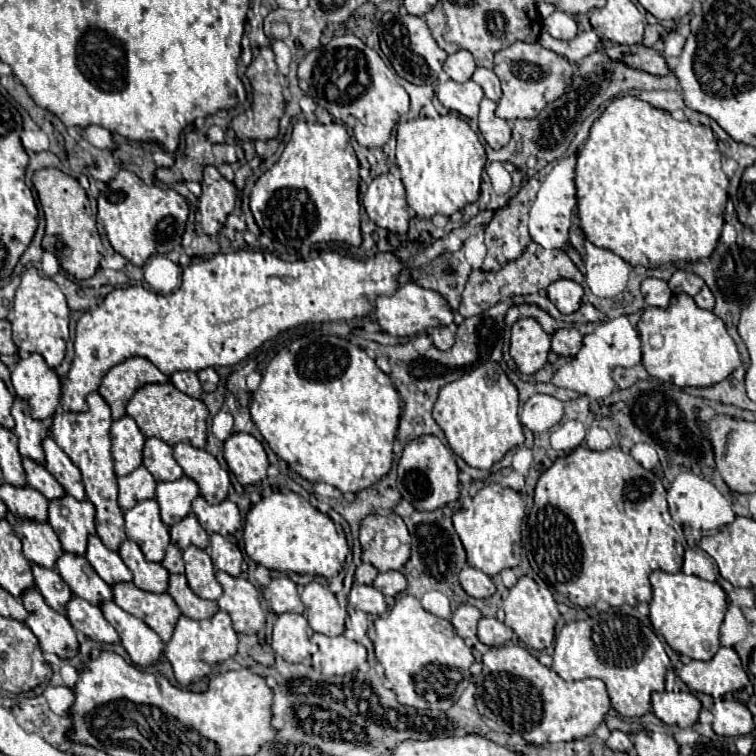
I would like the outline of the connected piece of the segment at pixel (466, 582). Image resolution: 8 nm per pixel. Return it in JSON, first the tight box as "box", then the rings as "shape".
{"box":[460,565,496,597],"shape":[[[470,565],[460,571],[460,585],[470,597],[492,597],[496,593],[494,581]]]}

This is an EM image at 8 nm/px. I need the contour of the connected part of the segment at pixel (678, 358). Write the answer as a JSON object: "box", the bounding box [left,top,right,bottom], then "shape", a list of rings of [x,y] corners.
{"box":[638,295,740,387],"shape":[[[674,295],[666,309],[646,307],[638,323],[642,339],[642,363],[652,377],[668,381],[676,387],[708,387],[726,379],[738,365],[740,353],[728,335],[720,317],[708,309],[700,309],[686,295]]]}

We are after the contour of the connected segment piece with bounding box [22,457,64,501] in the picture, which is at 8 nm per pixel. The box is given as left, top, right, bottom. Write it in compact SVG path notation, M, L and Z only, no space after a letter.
M24 457L22 463L24 463L24 471L26 471L26 481L30 487L38 489L50 501L64 497L62 485L48 473L48 469L44 465L40 465L28 457Z

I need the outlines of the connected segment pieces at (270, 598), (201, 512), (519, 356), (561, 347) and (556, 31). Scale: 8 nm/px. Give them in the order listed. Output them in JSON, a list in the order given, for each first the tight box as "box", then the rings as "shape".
[{"box":[264,575,304,615],"shape":[[[288,575],[274,577],[272,583],[264,589],[264,599],[270,605],[270,609],[278,615],[286,613],[286,611],[290,611],[290,613],[304,611],[304,605],[300,609],[300,597],[296,591],[296,583]]]},{"box":[192,495,242,537],"shape":[[[202,495],[192,501],[192,511],[200,525],[208,533],[220,533],[224,537],[232,535],[236,529],[240,529],[242,519],[238,513],[238,507],[232,501],[222,501],[218,505],[210,505]]]},{"box":[510,319,550,375],"shape":[[[520,319],[512,325],[510,337],[510,357],[518,365],[518,369],[526,375],[536,373],[548,361],[550,351],[550,335],[544,333],[538,321]]]},{"box":[552,327,582,357],"shape":[[[576,327],[558,329],[552,335],[552,351],[562,357],[574,357],[582,347],[582,335]]]},{"box":[544,9,578,39],"shape":[[[556,9],[548,19],[544,19],[544,31],[548,31],[554,39],[574,39],[578,27],[572,15]]]}]

